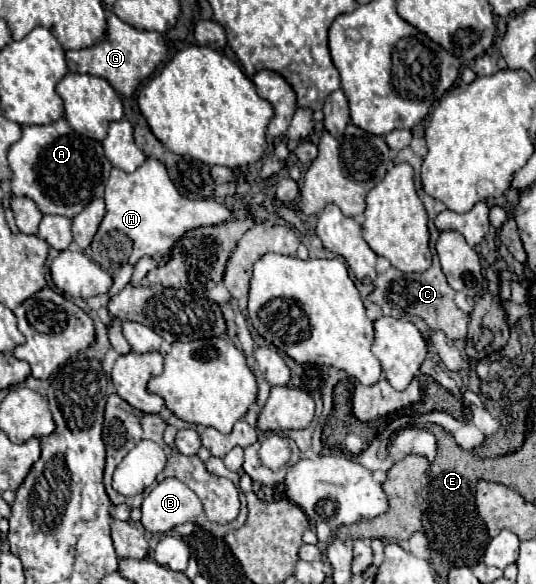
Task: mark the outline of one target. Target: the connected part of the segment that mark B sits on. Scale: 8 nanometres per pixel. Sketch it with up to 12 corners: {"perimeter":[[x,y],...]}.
{"perimeter":[[165,478],[143,498],[141,524],[165,534],[193,522],[225,538],[247,520],[241,512],[225,526],[207,520],[201,500],[177,478]]}

